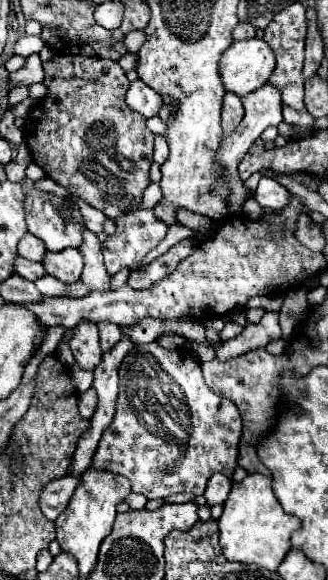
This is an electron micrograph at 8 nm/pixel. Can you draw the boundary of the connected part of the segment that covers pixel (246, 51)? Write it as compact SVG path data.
M263 39L237 41L223 53L223 57L219 61L219 73L221 73L221 81L225 85L225 91L239 93L241 97L263 87L267 83L269 75L273 73L273 69L275 69L275 57L273 57L271 47Z

